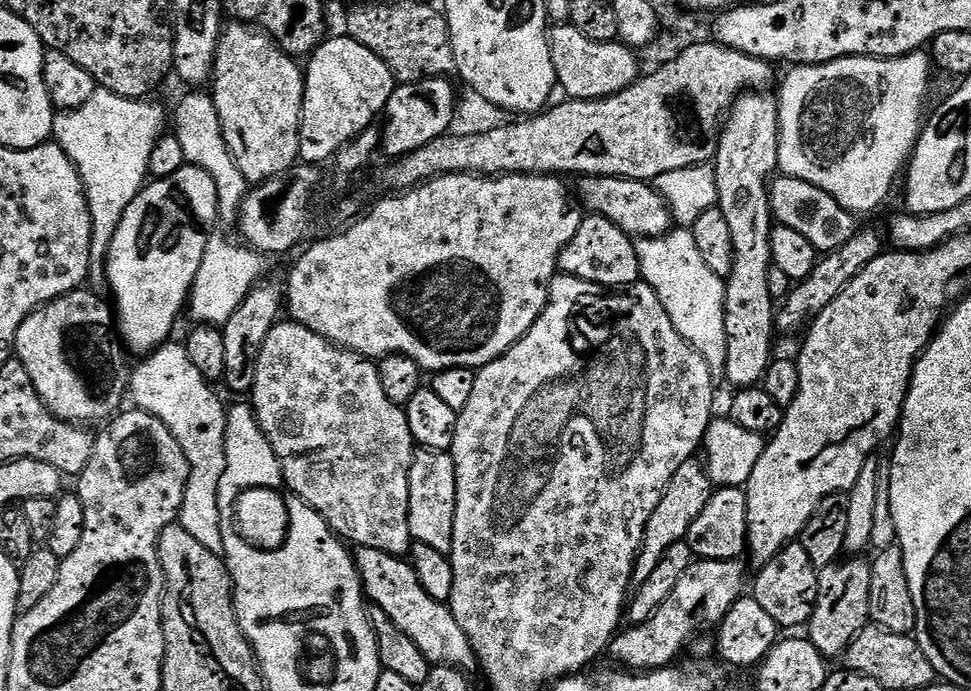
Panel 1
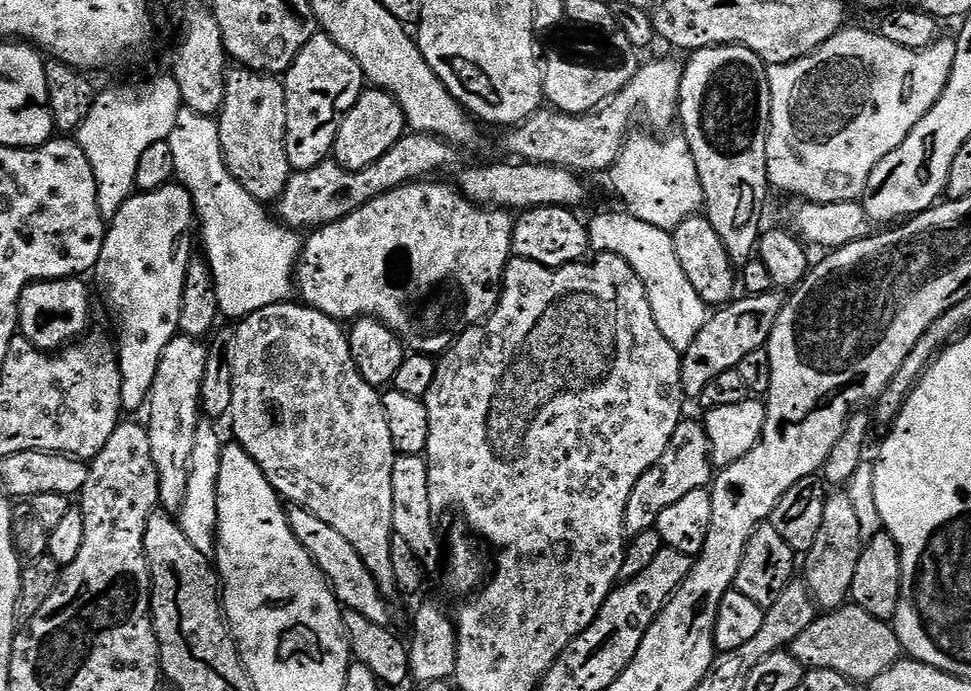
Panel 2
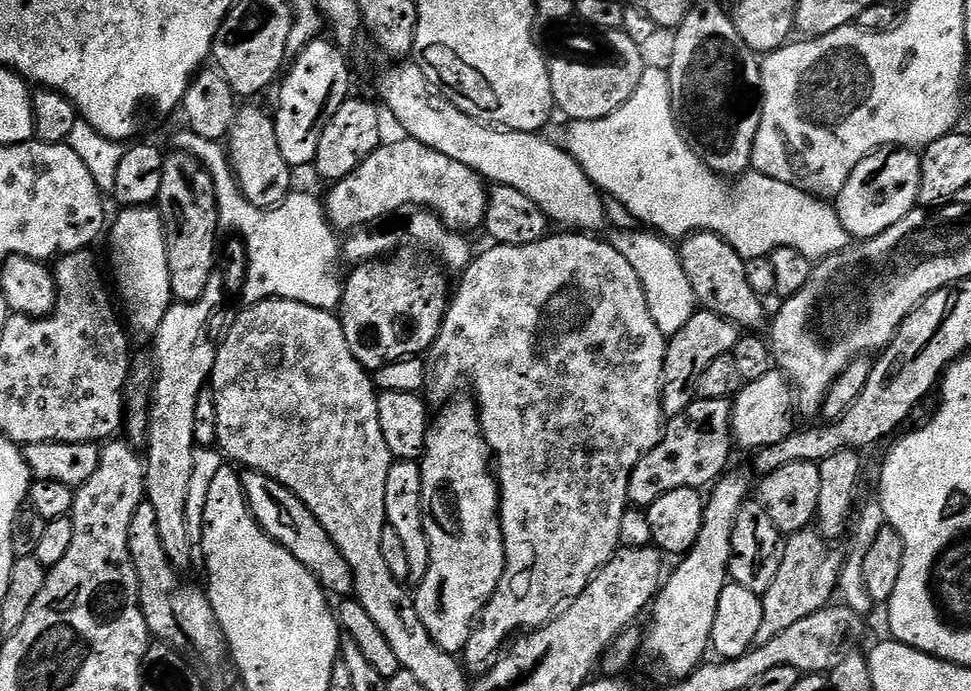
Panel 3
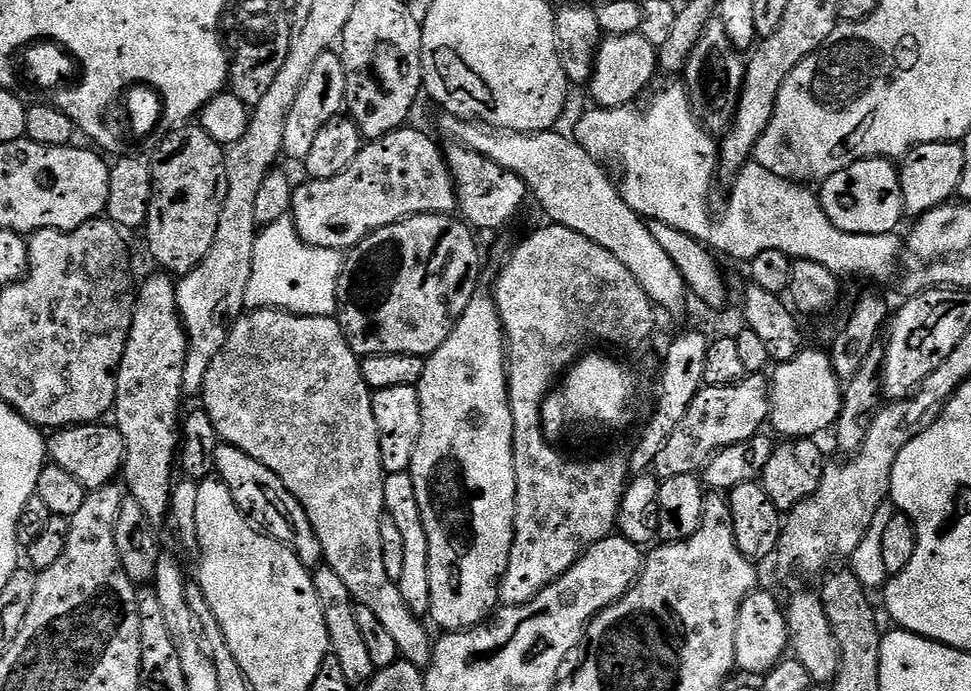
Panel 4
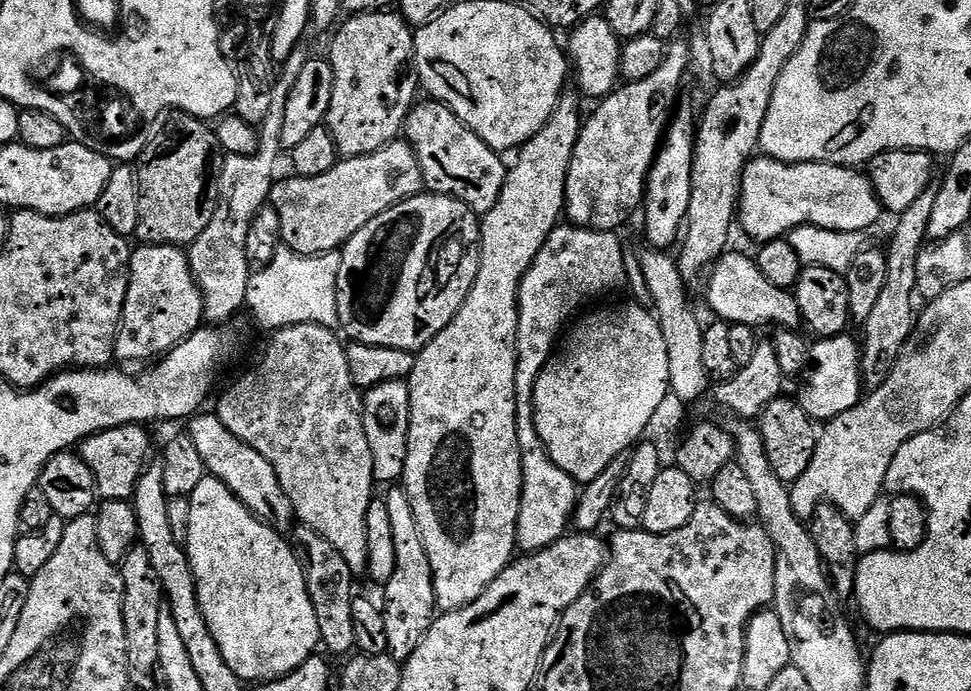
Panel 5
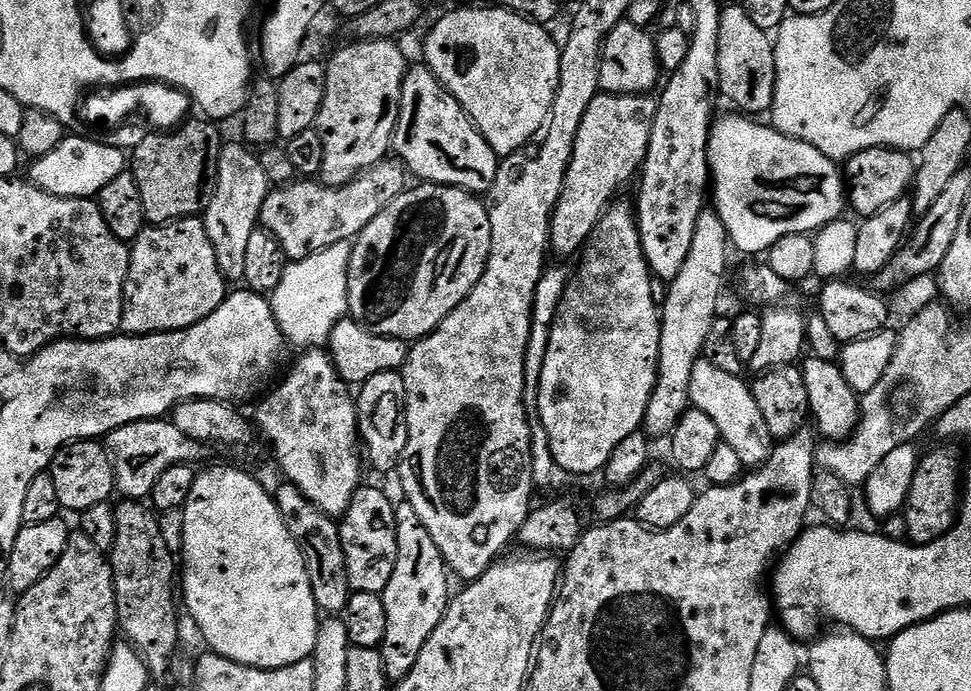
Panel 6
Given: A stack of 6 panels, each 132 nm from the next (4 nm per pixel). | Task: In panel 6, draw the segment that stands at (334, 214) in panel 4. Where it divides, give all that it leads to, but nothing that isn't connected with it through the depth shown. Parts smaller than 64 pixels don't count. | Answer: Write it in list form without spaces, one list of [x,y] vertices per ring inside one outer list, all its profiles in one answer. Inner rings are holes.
[[[385,158],[341,188],[325,188],[318,182],[292,182],[269,191],[258,220],[263,231],[276,240],[279,251],[285,257],[288,255],[289,261],[305,260],[343,240],[355,241],[360,231],[370,226],[380,211],[405,191],[404,176],[403,164]]]

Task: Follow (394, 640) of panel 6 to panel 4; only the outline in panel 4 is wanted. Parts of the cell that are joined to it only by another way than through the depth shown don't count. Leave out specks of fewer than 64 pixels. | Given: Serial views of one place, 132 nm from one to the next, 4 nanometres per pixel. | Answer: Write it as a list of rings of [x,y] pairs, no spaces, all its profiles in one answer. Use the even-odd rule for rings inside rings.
[[[411,471],[390,472],[384,478],[384,511],[402,533],[402,578],[398,581],[402,602],[409,611],[423,617],[430,606],[430,542],[426,542],[426,526],[422,526],[422,510],[418,510],[418,494],[414,494],[414,478]]]

